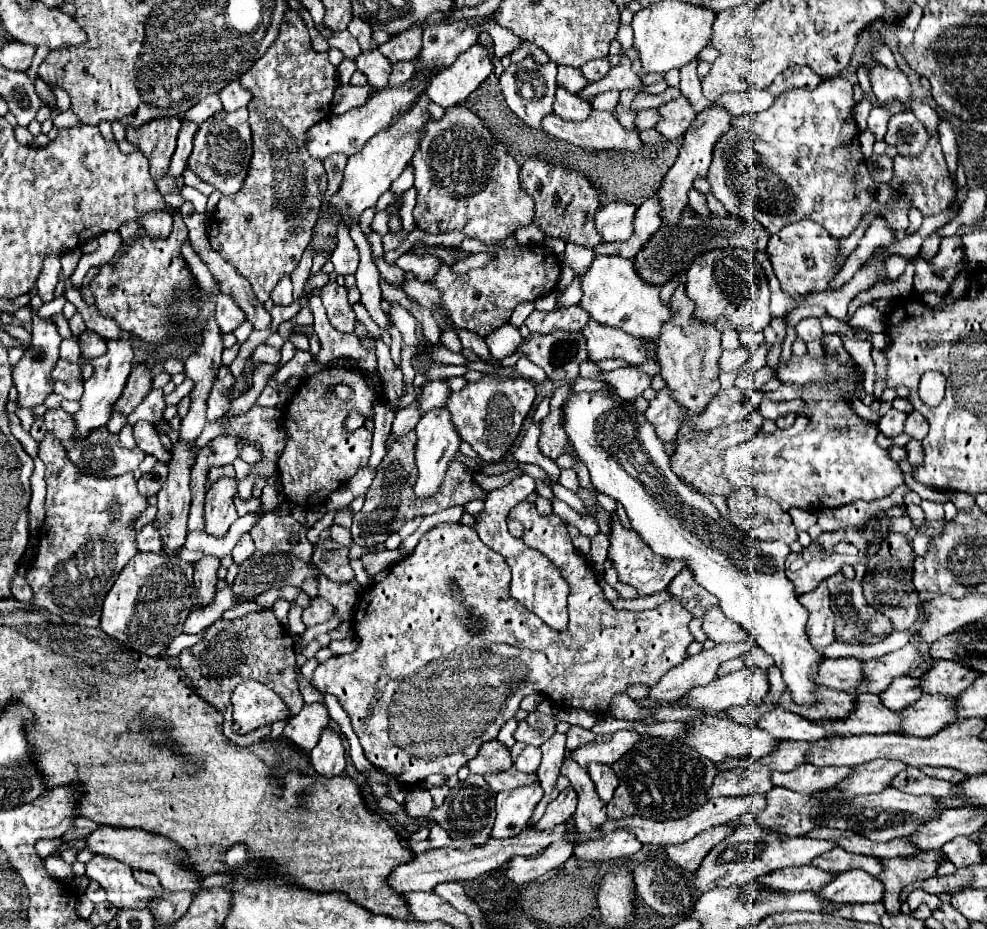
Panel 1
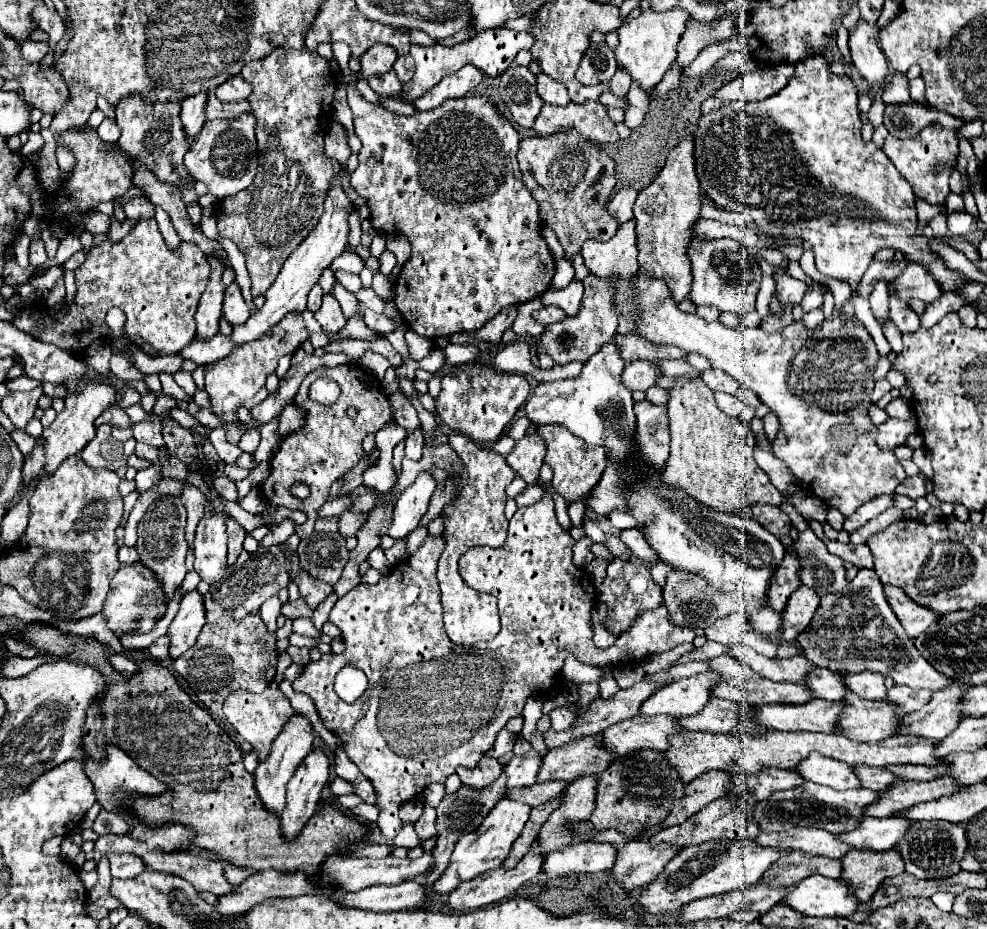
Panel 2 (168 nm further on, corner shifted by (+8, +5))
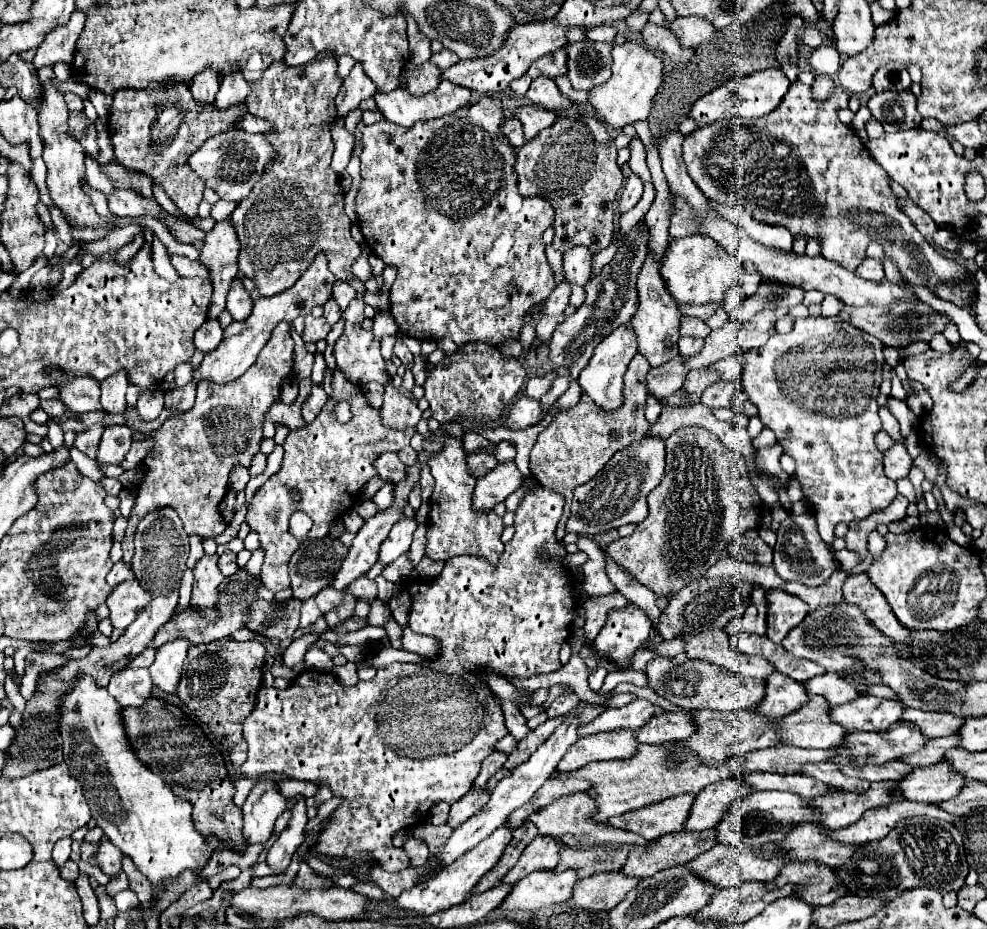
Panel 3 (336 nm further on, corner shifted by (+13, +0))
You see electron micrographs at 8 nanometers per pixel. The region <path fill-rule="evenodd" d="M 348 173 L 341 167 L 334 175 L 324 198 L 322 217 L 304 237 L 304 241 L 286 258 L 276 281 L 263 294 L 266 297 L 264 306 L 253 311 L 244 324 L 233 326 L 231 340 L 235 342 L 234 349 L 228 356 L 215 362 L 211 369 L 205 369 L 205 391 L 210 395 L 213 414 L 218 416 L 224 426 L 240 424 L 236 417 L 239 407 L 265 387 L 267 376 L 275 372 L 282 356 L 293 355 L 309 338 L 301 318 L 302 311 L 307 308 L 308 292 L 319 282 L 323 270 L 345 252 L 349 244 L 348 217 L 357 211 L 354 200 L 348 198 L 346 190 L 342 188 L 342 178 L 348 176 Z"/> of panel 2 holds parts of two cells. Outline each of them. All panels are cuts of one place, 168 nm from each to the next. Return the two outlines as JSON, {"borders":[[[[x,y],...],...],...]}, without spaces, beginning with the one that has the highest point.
{"borders":[[[[341,167],[341,170],[334,175],[331,185],[328,188],[323,202],[322,217],[319,218],[306,237],[300,243],[292,254],[286,258],[276,281],[263,294],[266,297],[266,303],[259,310],[253,311],[244,324],[233,326],[231,340],[235,346],[247,345],[247,342],[253,342],[267,335],[272,327],[280,323],[289,313],[302,313],[306,310],[306,299],[310,289],[318,283],[323,270],[330,267],[333,260],[339,257],[348,246],[349,221],[353,211],[357,211],[356,204],[352,198],[348,198],[346,190],[342,188],[342,178],[348,176],[348,171]]],[[[289,313],[280,323],[272,327],[267,335],[256,341],[247,342],[247,345],[235,346],[228,356],[215,362],[211,369],[205,369],[205,391],[210,395],[213,414],[218,416],[224,426],[240,424],[236,417],[239,407],[254,397],[260,388],[265,387],[267,376],[275,372],[282,356],[293,355],[309,338],[304,326],[301,313]]]]}

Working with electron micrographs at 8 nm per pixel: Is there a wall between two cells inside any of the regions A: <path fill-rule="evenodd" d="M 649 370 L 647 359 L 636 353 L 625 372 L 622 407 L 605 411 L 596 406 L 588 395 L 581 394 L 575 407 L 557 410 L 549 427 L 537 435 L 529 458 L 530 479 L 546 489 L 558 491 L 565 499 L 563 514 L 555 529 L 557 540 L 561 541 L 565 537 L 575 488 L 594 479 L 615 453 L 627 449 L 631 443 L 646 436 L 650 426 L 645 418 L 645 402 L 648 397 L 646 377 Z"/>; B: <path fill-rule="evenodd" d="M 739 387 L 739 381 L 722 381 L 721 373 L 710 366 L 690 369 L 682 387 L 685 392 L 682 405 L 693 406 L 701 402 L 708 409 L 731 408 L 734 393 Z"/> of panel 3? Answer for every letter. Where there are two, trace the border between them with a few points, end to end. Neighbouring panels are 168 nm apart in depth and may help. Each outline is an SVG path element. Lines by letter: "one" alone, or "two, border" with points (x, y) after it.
A: one
B: two, border (721, 380), (709, 385), (703, 391), (700, 396), (701, 401)

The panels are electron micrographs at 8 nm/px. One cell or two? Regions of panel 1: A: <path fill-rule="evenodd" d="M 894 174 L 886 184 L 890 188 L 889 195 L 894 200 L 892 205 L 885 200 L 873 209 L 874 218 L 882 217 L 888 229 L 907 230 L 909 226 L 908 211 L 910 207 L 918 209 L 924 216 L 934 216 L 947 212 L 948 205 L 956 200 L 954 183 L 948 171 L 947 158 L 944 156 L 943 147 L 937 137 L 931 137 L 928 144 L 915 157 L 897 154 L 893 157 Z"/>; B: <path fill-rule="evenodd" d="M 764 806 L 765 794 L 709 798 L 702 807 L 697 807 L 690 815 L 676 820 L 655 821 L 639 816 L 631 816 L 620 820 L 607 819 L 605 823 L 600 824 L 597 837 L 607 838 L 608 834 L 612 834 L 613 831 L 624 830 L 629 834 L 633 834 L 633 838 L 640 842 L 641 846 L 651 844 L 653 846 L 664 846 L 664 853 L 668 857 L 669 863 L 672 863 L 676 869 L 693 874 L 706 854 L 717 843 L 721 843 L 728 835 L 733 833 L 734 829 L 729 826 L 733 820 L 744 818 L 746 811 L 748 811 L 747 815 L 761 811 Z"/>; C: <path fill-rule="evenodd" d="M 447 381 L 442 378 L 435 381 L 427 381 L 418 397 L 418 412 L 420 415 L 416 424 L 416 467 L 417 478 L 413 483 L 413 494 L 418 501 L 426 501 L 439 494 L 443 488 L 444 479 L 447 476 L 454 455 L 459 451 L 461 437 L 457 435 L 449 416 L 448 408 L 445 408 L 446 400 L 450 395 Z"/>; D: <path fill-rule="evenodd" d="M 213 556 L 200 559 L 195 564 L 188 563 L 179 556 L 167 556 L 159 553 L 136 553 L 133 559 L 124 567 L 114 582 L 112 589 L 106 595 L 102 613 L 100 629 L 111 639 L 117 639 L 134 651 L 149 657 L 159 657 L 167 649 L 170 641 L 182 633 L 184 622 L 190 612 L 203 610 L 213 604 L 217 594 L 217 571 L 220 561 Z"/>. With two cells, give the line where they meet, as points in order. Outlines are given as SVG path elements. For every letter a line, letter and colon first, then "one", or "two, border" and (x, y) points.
A: one
B: two, border (728, 824), (712, 826), (684, 842), (671, 843), (664, 846)
C: two, border (444, 407), (441, 406), (430, 410), (420, 418)
D: two, border (193, 564), (192, 585), (195, 593), (191, 611)

